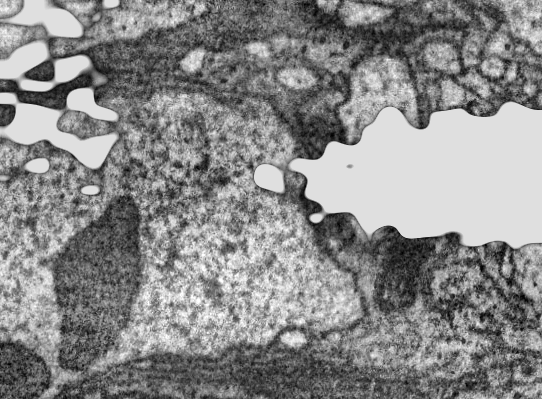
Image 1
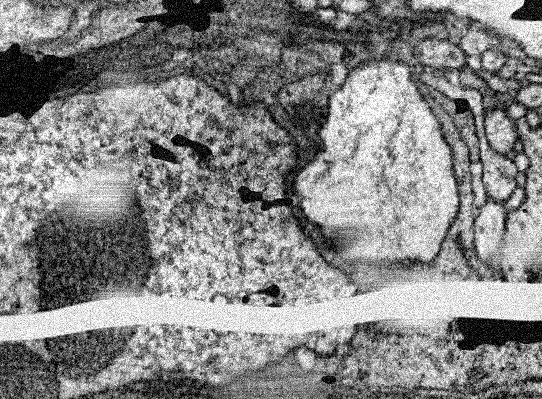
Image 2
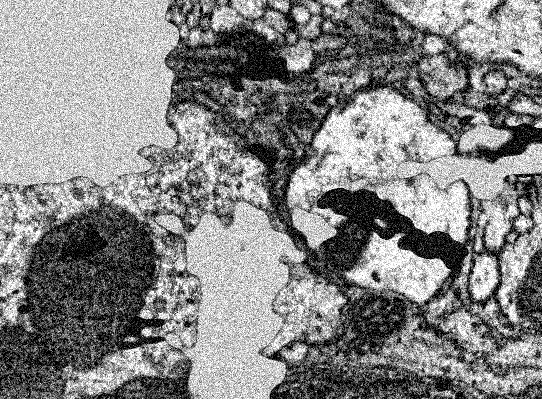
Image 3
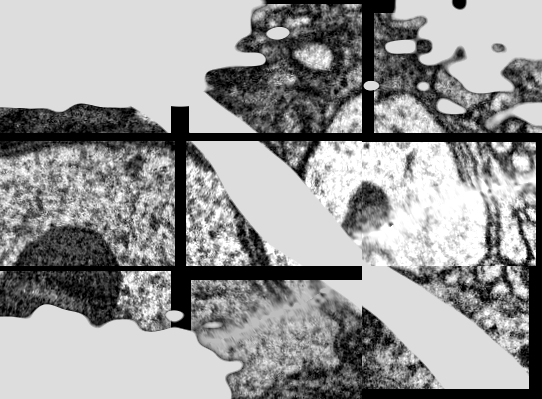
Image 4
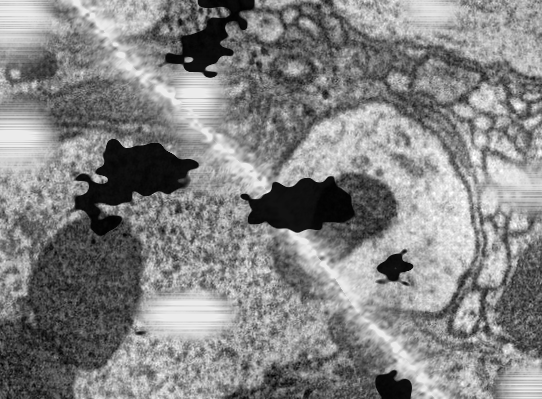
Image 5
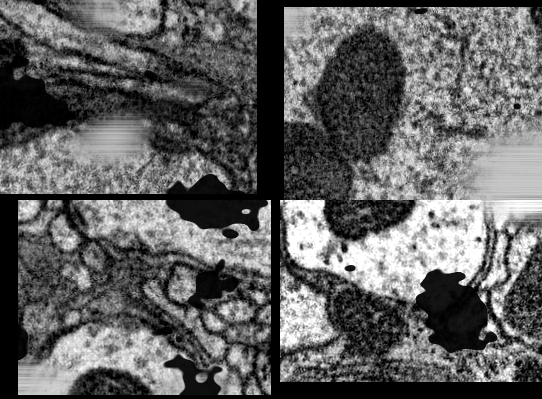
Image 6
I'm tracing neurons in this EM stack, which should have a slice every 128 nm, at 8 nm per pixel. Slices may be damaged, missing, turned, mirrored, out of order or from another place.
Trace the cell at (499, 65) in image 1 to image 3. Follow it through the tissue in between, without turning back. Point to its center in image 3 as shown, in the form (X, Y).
(496, 82)

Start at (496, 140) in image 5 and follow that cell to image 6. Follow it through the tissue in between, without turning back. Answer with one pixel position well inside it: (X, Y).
(242, 358)

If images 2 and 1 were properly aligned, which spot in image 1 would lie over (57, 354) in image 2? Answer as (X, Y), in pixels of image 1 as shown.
(56, 345)

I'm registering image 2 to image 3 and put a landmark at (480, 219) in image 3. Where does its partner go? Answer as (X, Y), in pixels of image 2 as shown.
(478, 196)

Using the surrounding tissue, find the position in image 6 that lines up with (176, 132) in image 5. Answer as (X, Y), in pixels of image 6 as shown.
(155, 123)

